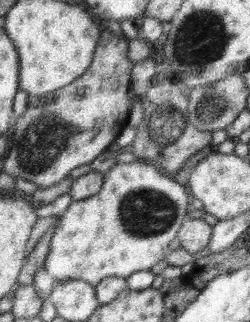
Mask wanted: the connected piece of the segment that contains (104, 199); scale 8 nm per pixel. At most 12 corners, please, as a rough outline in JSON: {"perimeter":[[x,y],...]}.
{"perimeter":[[118,163],[73,201],[43,266],[95,286],[165,259],[187,186]]}

